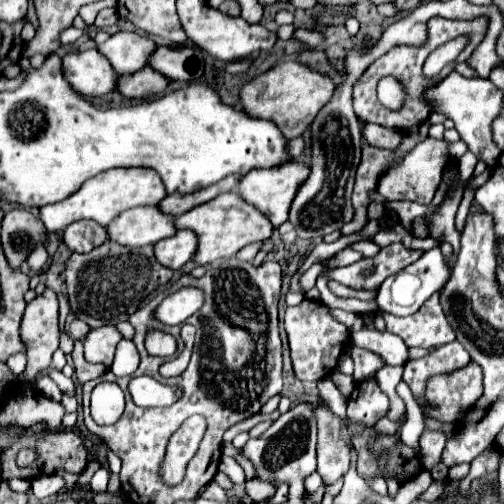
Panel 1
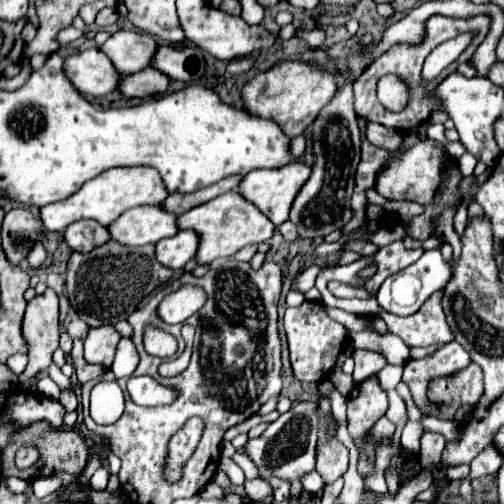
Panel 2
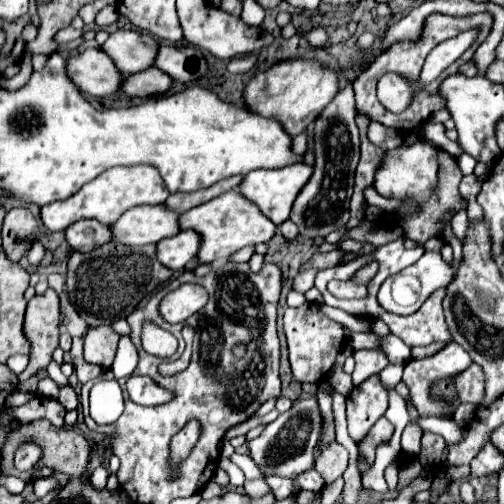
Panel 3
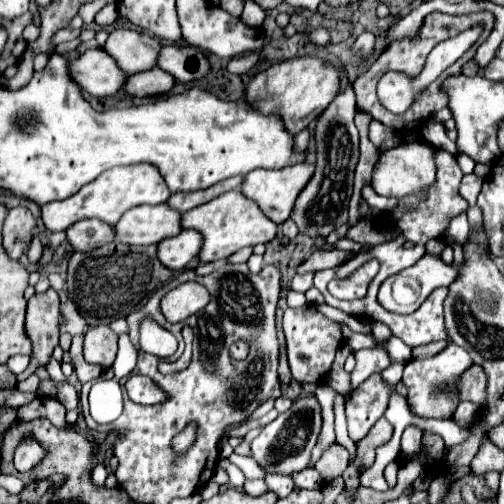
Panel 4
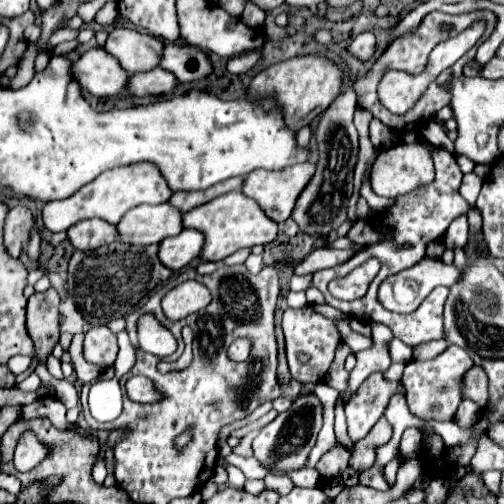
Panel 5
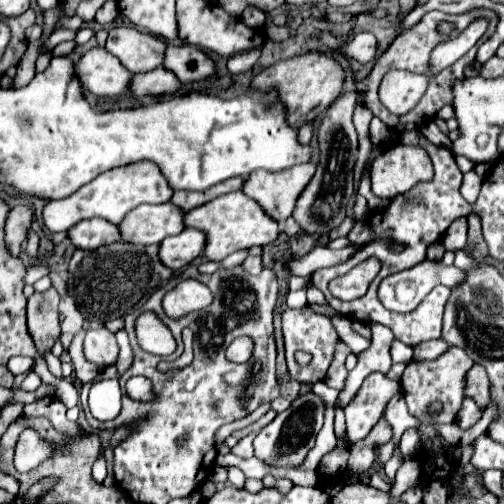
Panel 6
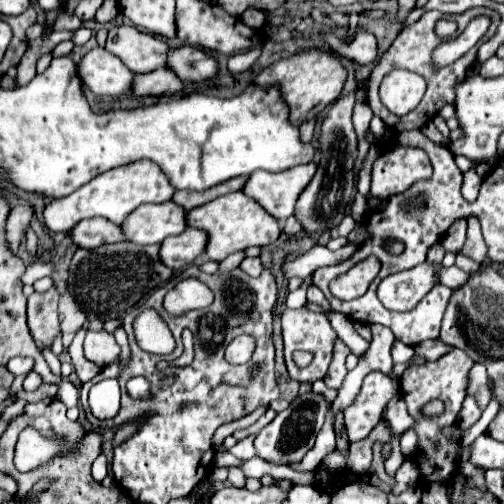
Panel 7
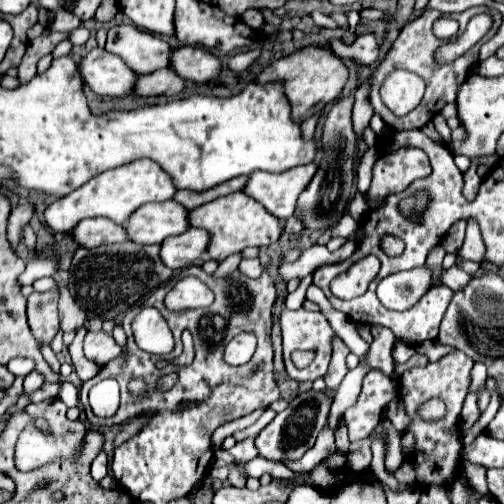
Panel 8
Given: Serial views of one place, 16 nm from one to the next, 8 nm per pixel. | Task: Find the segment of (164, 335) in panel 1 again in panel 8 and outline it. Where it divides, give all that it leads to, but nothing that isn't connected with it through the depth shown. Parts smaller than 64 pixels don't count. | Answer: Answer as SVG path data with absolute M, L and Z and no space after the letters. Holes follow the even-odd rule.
M152 306L144 308L134 318L132 332L134 332L134 340L136 340L138 348L142 348L144 352L166 356L174 348L174 338L172 338L172 332L170 332L166 320Z

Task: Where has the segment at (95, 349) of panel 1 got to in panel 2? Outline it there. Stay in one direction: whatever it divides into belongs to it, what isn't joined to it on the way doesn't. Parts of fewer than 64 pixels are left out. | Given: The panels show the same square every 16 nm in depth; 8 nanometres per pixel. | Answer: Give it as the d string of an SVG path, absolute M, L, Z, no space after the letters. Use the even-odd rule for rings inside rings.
M112 326L90 328L84 338L84 358L90 364L102 364L104 368L112 366L116 344L120 334Z

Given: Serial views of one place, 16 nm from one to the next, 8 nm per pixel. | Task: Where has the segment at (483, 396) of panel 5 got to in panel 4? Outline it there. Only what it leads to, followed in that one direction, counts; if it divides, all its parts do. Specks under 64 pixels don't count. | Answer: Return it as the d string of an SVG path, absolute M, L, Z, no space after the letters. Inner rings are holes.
M472 366L468 368L462 378L460 378L460 398L462 400L470 400L478 406L484 404L486 400L486 390L482 390L482 368L480 366Z

